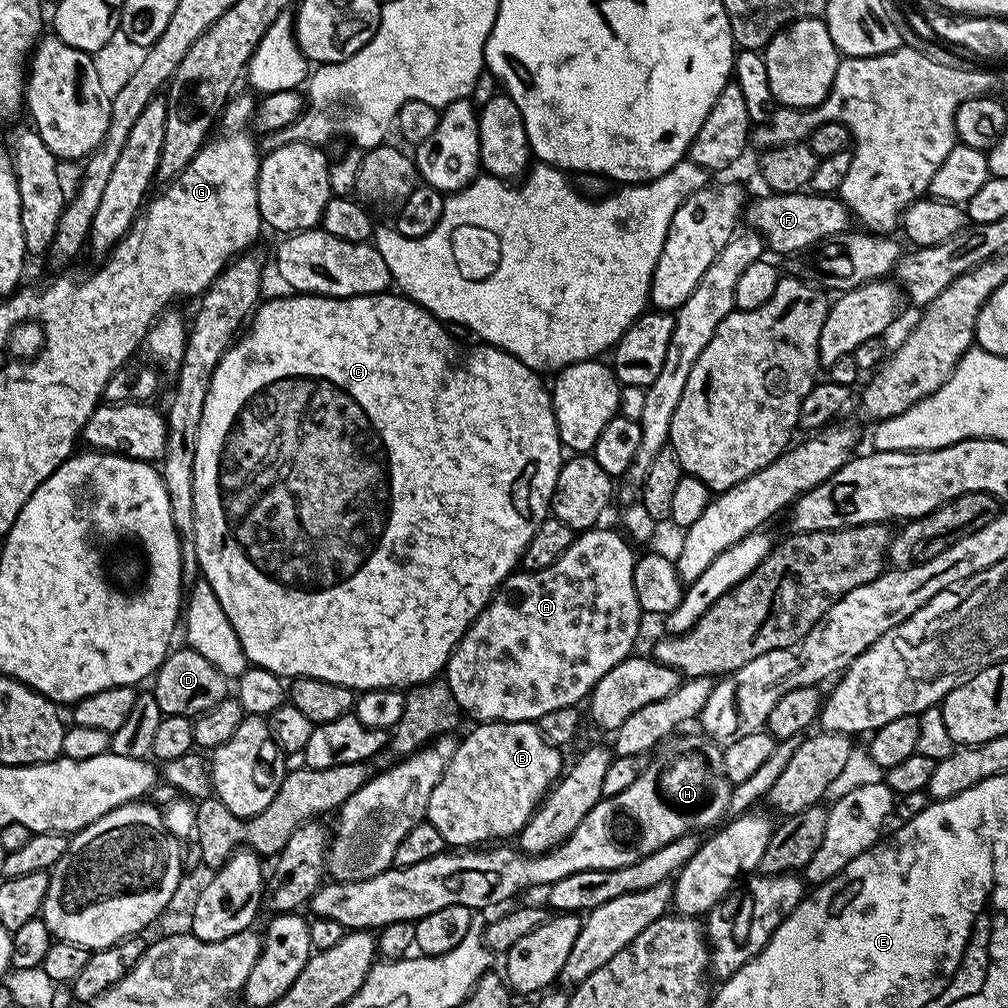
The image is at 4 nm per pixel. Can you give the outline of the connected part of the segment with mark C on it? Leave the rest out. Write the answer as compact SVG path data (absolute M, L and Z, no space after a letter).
M386 291L373 296L287 295L280 296L277 300L265 299L257 307L246 331L218 362L212 375L210 390L206 394L206 406L202 406L202 422L198 426L198 450L194 450L194 538L200 576L210 582L226 618L230 618L230 626L234 626L234 634L238 634L238 642L242 642L242 650L249 665L270 670L281 678L322 678L326 682L338 682L360 692L368 692L371 688L407 690L416 684L437 679L447 669L448 659L456 649L456 644L463 638L464 631L472 625L472 621L484 609L485 604L496 595L496 589L517 571L520 555L526 550L530 538L534 538L540 523L549 519L554 482L558 478L562 463L562 445L560 431L556 425L556 412L552 409L552 393L546 384L544 388L543 382L540 381L543 380L541 373L533 372L518 358L500 348L493 348L491 344L467 344L457 340L441 321L403 294L392 296L391 291Z

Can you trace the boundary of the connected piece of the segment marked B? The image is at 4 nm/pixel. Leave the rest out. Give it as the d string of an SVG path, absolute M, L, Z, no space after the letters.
M493 720L475 727L465 740L457 743L428 803L427 823L442 834L445 845L456 850L484 846L487 840L500 842L503 836L519 834L565 767L561 749L550 746L533 721Z

